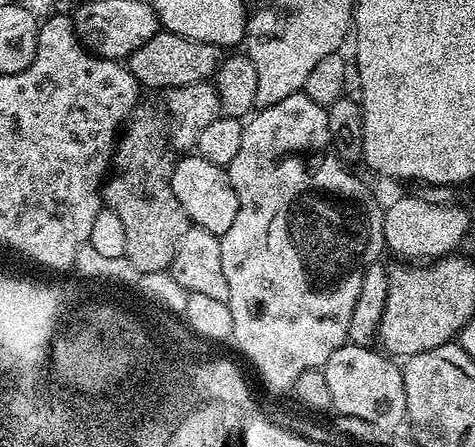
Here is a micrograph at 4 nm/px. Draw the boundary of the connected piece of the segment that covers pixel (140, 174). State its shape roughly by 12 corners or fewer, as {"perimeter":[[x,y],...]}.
{"perimeter":[[137,106],[102,187],[137,273],[167,272],[190,226],[174,148]]}

